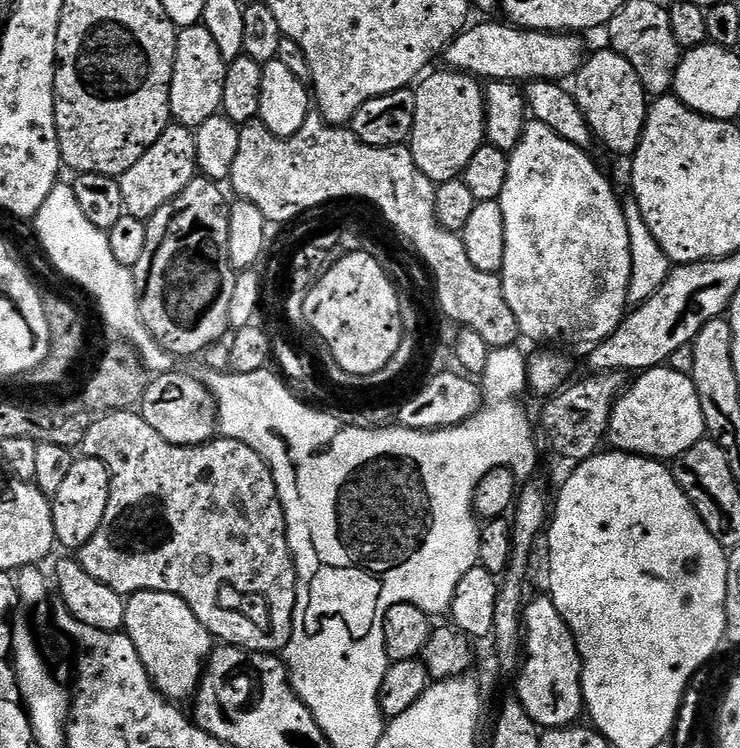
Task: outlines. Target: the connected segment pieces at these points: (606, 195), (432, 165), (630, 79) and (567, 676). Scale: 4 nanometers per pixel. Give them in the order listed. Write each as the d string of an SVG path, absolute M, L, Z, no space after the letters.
M535 122L525 124L518 146L509 155L506 186L499 198L506 222L506 258L498 275L525 341L569 340L595 346L618 330L629 311L628 288L633 283L628 219L611 182L588 155L566 138L558 138L550 126Z
M443 71L436 72L433 76L425 75L419 81L419 84L421 83L420 88L417 87L415 89L414 130L410 141L412 157L418 166L418 170L422 170L422 174L426 174L426 178L430 178L432 183L437 186L457 179L464 173L466 166L470 166L470 158L474 158L474 154L478 154L478 150L486 143L484 134L486 130L486 122L484 121L484 88L481 81L466 72Z
M605 50L587 57L583 68L574 77L574 95L593 137L612 152L624 158L631 157L644 133L650 97L645 92L634 66L622 54Z
M551 595L536 596L527 601L524 606L524 615L522 617L522 636L526 641L526 655L522 660L522 667L519 669L518 677L520 682L516 688L518 690L518 699L526 706L526 714L534 718L534 722L539 724L541 729L551 730L553 728L567 728L575 725L576 720L581 715L585 715L584 695L582 694L582 662L578 654L578 646L570 626L558 614L558 606L554 606Z

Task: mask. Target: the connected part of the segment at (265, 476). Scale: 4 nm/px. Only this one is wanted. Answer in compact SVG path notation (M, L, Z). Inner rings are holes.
M136 410L109 411L97 415L90 430L86 430L82 452L85 456L101 460L112 476L110 502L106 502L106 515L102 518L102 526L98 526L98 534L94 534L94 538L90 538L86 546L78 549L79 562L86 572L98 578L98 582L106 582L110 590L125 598L136 592L169 592L182 598L182 602L186 602L186 606L194 610L194 618L198 618L198 622L202 622L202 626L206 626L213 637L225 645L244 648L247 652L283 653L292 637L292 619L296 605L296 564L292 560L292 551L288 545L288 527L282 502L278 498L274 474L262 457L250 450L250 446L227 438L207 440L204 444L194 446L171 444L166 442L166 438L162 438L162 434L158 434L158 430L153 430Z

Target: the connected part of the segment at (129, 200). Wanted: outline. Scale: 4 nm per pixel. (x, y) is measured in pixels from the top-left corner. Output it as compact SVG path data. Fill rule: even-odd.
M169 123L165 132L126 170L119 176L122 186L122 198L124 199L124 210L127 215L147 222L166 202L178 198L190 186L190 182L198 175L196 163L198 162L198 146L196 145L196 134L193 129L185 128L182 124Z

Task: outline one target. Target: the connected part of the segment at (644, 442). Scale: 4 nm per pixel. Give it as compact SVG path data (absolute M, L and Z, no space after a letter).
M661 366L639 373L617 398L610 414L606 440L617 452L672 462L705 436L702 402L698 402L698 390L692 377Z

